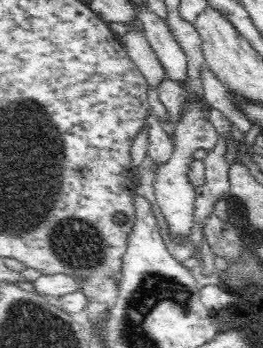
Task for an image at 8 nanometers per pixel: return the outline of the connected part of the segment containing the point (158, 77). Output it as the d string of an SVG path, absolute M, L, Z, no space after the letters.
M127 32L118 35L133 65L142 73L150 88L157 88L167 79L167 73L142 32Z

